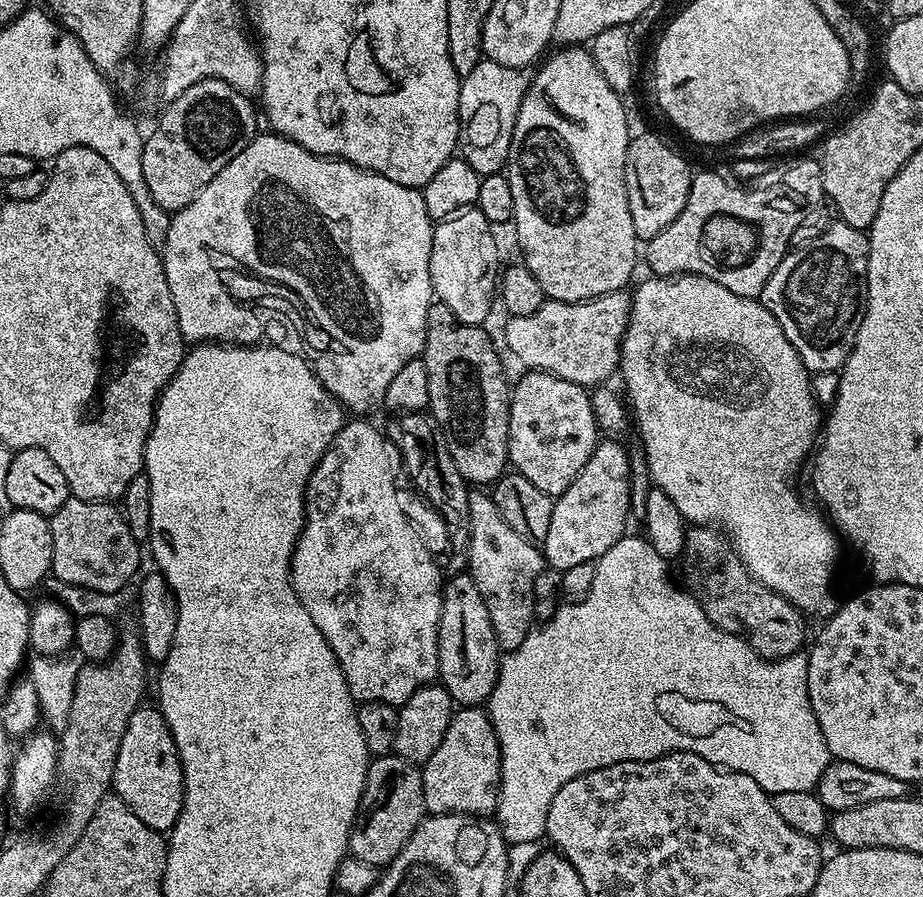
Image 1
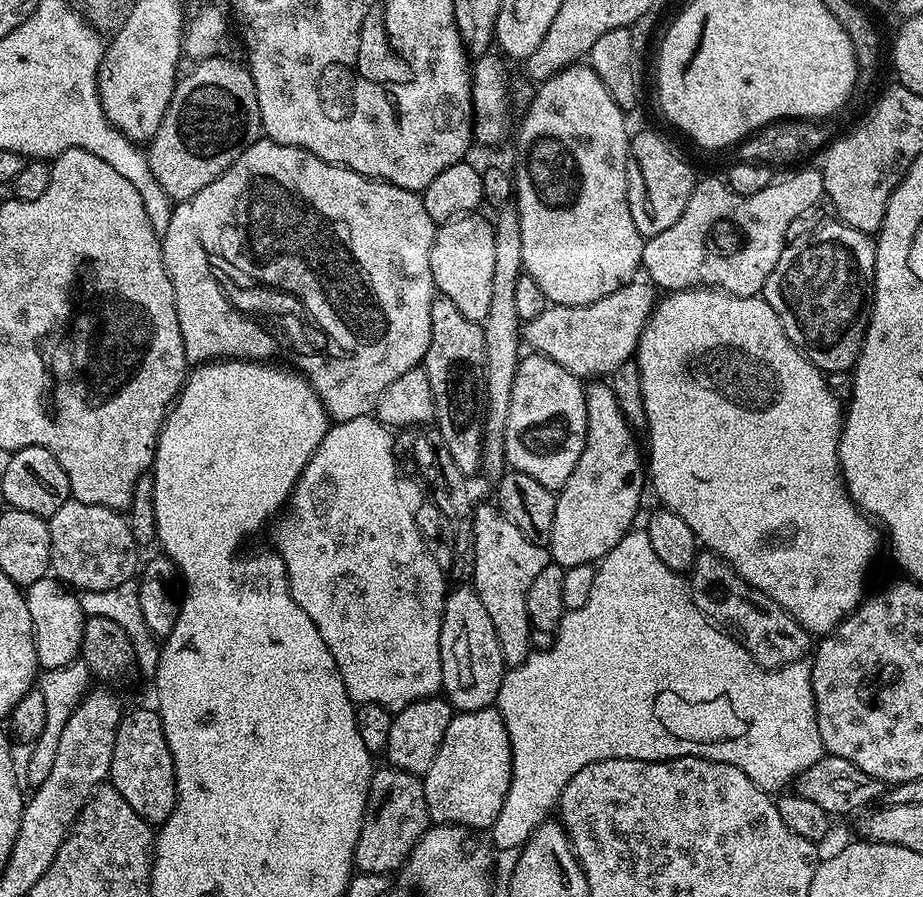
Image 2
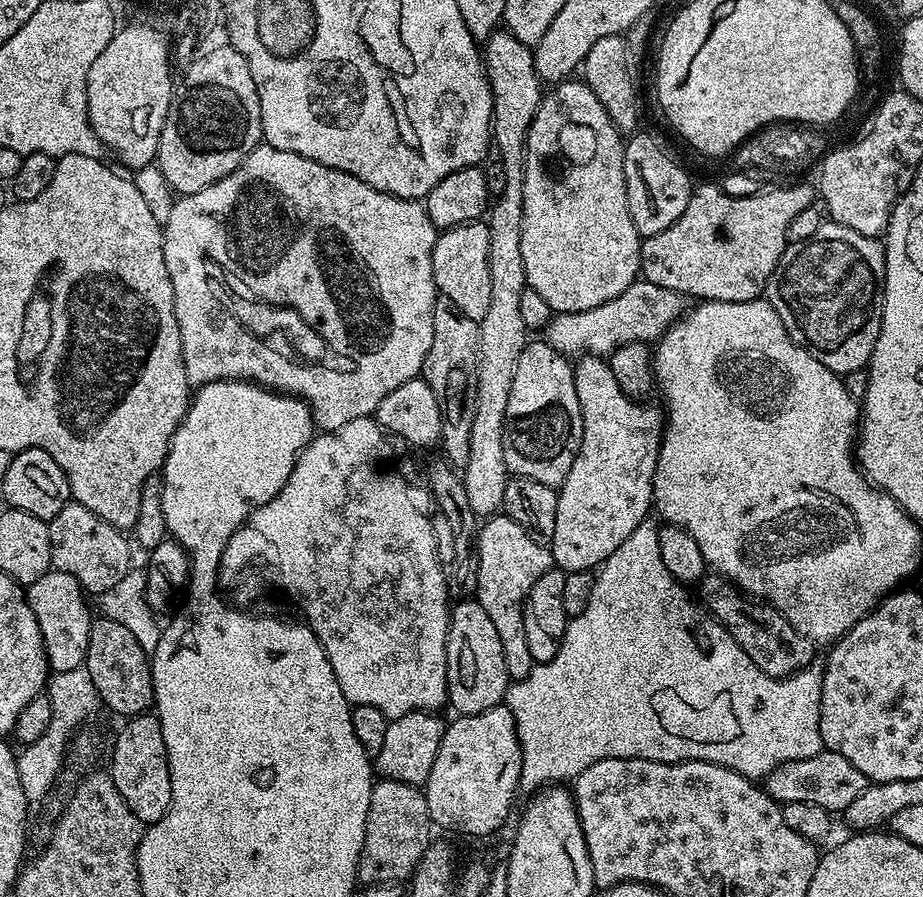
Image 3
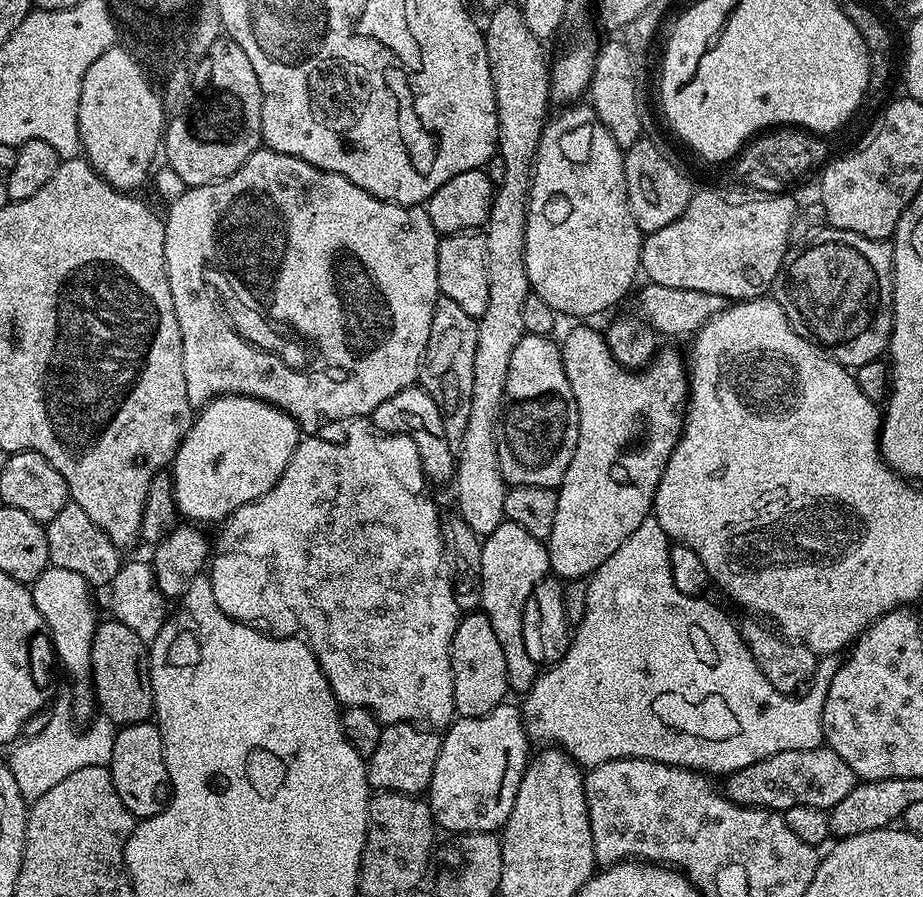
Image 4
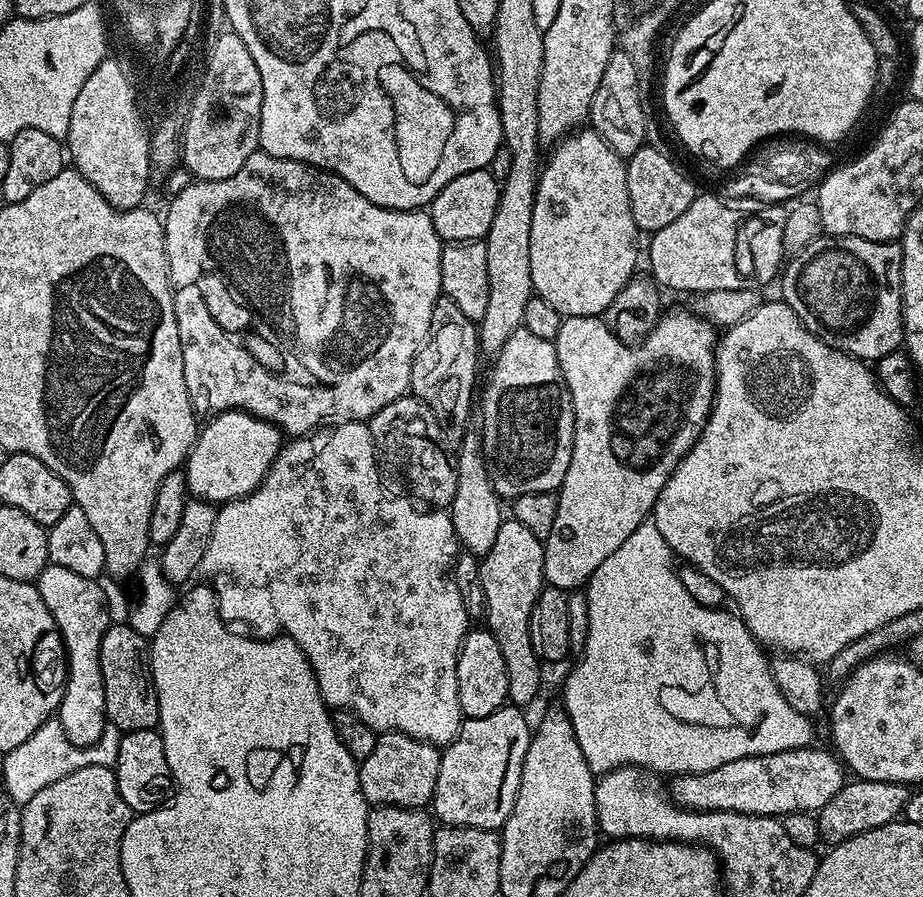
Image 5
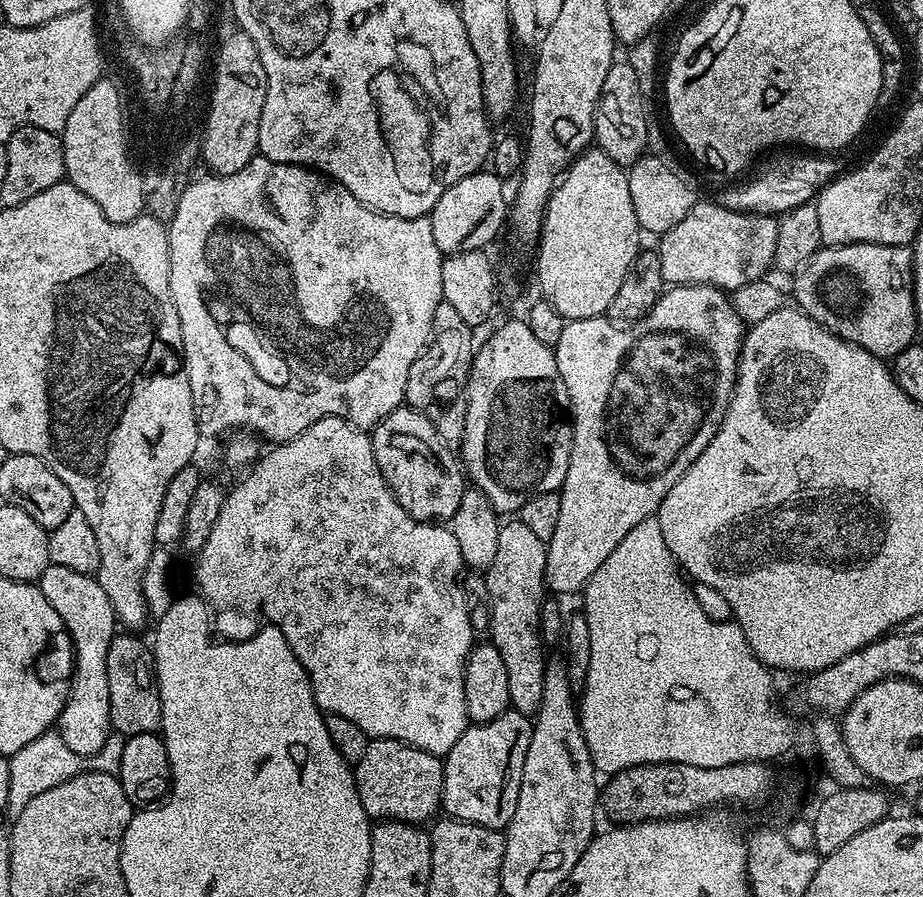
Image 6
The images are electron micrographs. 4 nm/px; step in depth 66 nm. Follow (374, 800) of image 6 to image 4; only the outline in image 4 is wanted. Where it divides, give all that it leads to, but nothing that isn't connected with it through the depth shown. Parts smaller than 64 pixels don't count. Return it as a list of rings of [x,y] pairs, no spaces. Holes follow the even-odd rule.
[[[385,724],[382,738],[372,756],[367,757],[368,786],[376,792],[401,792],[407,796],[420,796],[427,793],[430,778],[434,774],[434,762],[438,762],[441,737],[435,731],[415,724]]]

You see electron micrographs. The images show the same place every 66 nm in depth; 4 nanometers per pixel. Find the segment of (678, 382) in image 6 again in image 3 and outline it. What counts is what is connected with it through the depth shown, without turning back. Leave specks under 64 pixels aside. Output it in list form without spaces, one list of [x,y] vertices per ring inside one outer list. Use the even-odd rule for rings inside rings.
[[[585,354],[575,361],[572,373],[582,414],[582,442],[564,483],[558,488],[558,522],[554,522],[554,538],[550,545],[553,565],[565,573],[599,569],[604,560],[638,530],[643,520],[649,519],[654,508],[652,483],[666,423],[661,409],[659,412],[649,402],[629,400],[622,394],[607,359]]]

